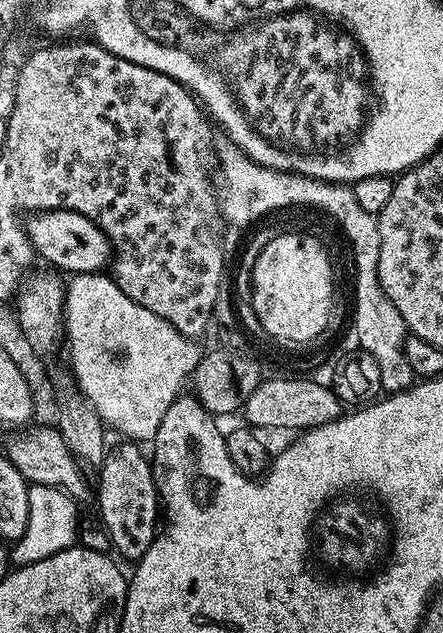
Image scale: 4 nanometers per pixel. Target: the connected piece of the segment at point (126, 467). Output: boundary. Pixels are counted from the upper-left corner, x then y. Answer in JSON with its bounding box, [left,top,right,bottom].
[98,440,162,560]

